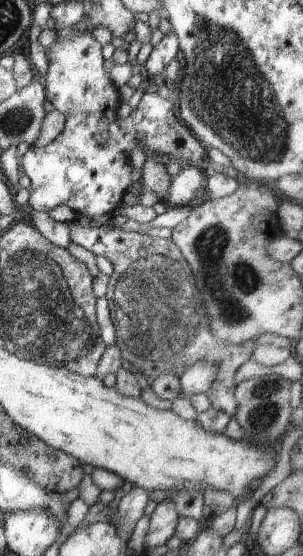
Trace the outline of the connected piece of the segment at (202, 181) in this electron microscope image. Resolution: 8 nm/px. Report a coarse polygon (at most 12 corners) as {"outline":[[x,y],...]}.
{"outline":[[202,166],[171,176],[167,204],[196,204],[207,180]]}

